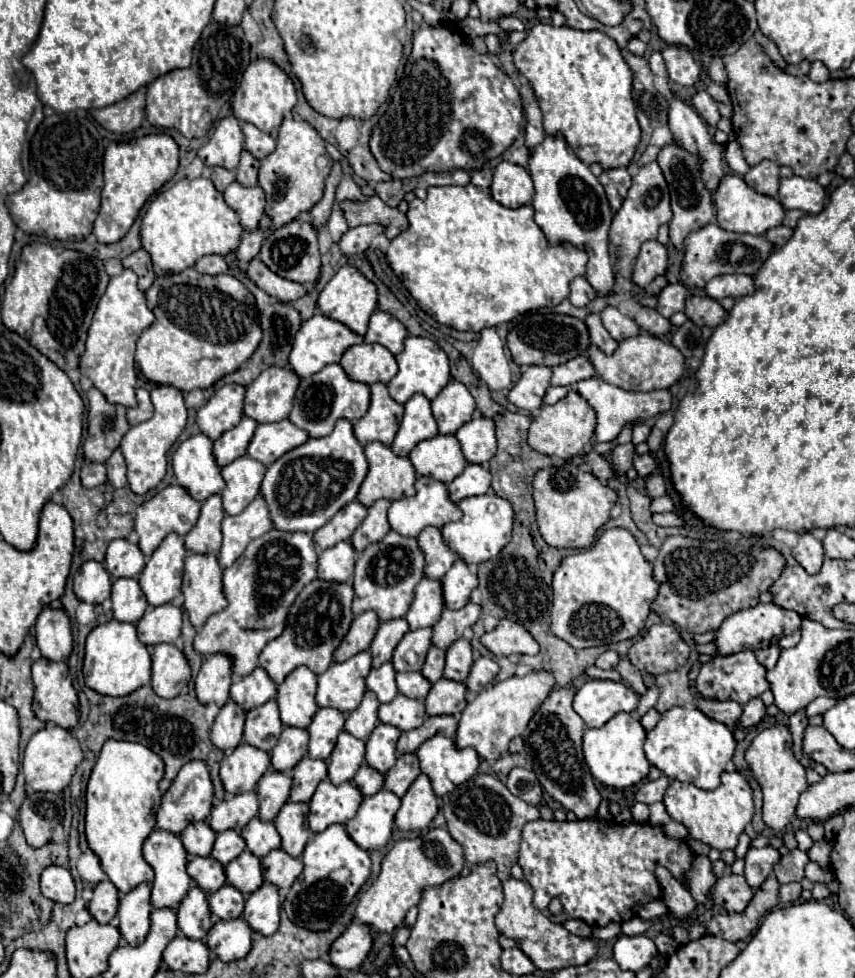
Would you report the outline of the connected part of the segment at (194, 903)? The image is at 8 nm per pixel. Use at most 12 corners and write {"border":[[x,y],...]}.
{"border":[[192,886],[176,910],[178,930],[202,940],[212,914],[206,894]]}

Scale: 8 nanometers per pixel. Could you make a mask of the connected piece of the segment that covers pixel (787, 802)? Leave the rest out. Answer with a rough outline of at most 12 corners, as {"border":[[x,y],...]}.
{"border":[[786,726],[762,730],[746,762],[764,794],[762,820],[782,830],[808,788]]}

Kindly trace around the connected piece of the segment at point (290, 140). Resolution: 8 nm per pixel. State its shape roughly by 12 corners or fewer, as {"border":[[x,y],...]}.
{"border":[[286,118],[260,162],[272,230],[324,194],[332,160],[306,120]]}

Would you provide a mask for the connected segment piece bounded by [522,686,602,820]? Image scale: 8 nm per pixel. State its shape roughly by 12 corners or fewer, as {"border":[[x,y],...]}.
{"border":[[574,686],[552,690],[522,738],[544,790],[578,820],[602,798],[584,762]]}

